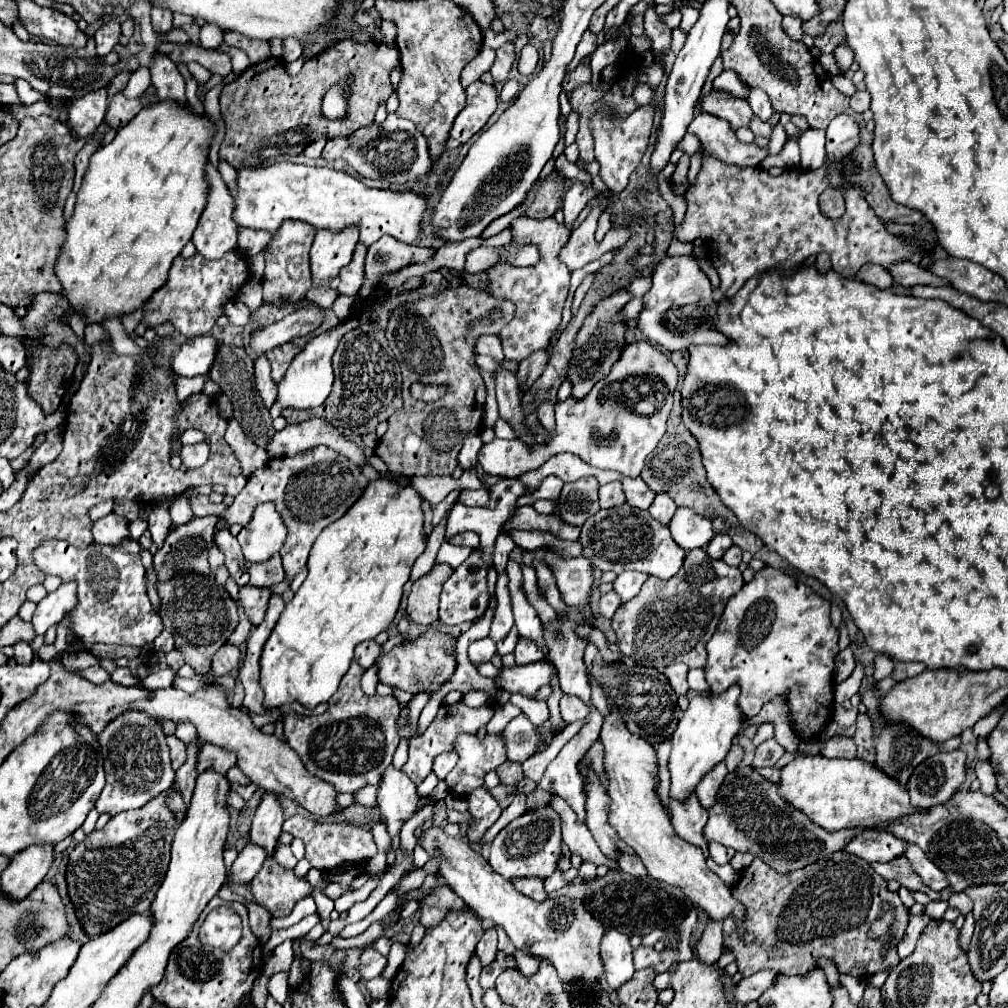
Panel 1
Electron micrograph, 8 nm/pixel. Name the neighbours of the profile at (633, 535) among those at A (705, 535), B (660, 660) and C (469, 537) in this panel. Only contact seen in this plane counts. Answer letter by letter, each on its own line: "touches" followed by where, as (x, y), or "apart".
A: touches (674, 540)
B: touches (671, 576)
C: apart

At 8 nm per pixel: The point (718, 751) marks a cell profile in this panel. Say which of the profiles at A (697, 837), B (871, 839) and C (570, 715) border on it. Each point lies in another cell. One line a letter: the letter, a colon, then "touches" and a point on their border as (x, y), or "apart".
A: touches (680, 801)
B: apart
C: apart

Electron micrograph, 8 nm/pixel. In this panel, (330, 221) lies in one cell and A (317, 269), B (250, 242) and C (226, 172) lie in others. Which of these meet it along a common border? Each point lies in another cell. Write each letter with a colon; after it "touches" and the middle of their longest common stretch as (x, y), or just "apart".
A: touches (343, 228)
B: touches (255, 228)
C: touches (236, 183)

